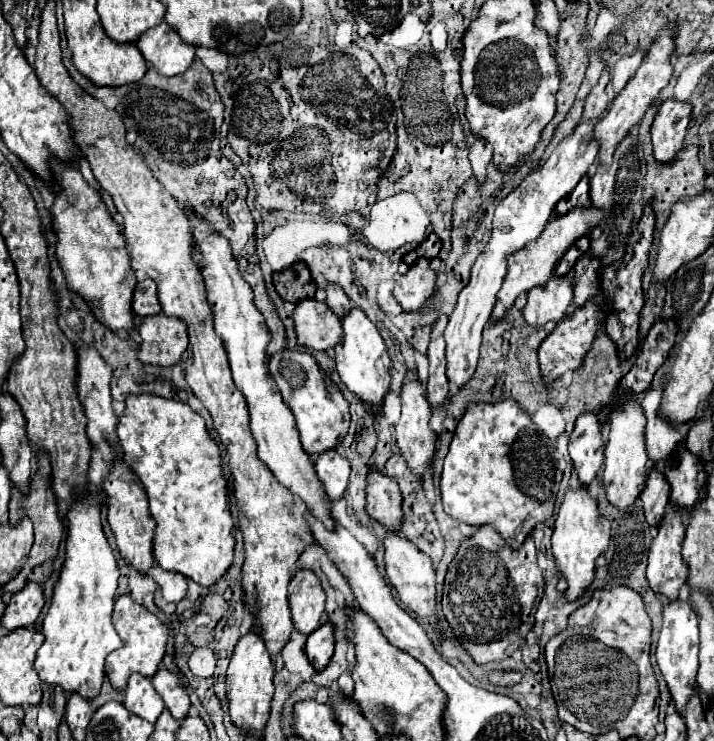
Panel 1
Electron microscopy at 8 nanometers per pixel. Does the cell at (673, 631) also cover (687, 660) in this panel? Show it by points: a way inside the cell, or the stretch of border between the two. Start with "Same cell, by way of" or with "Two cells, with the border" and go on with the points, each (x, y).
Same cell, by way of (685, 645)

